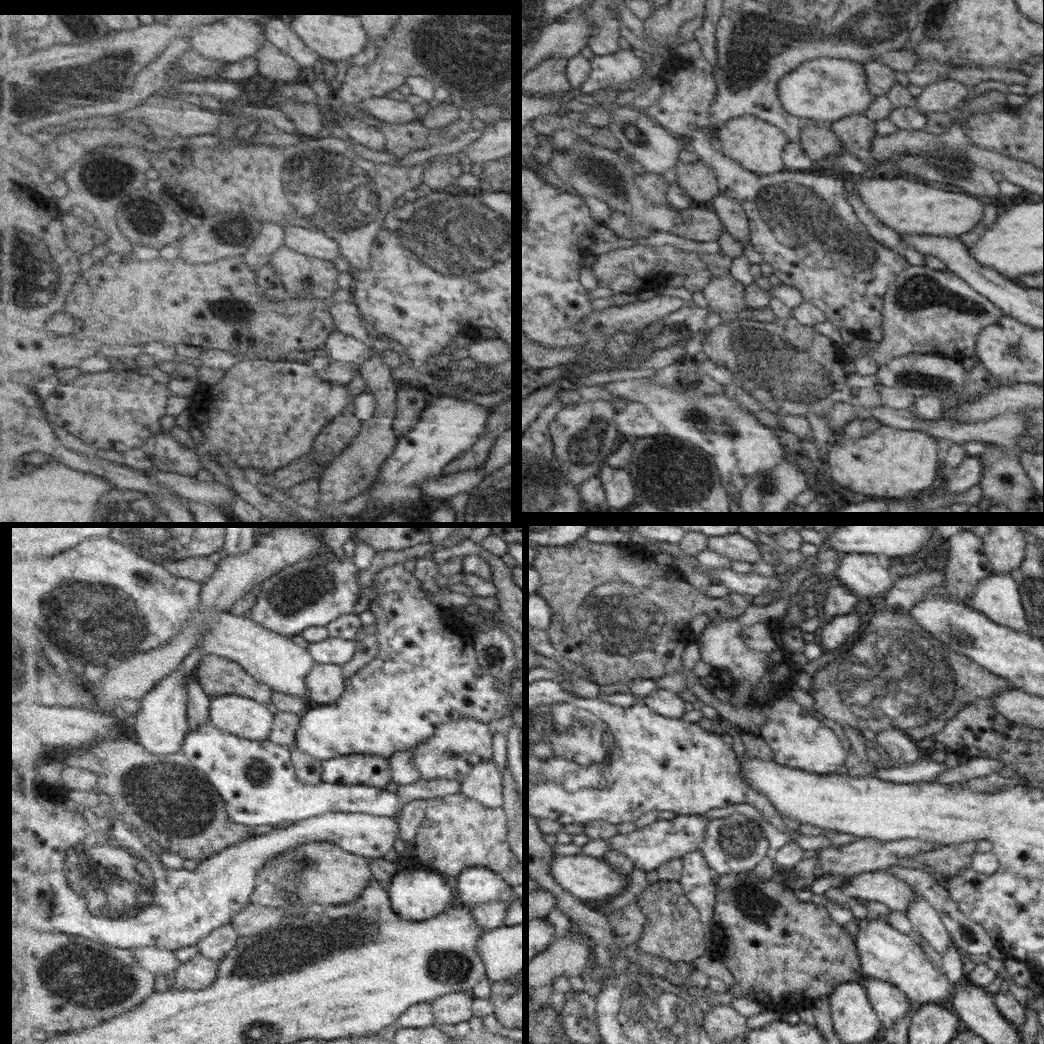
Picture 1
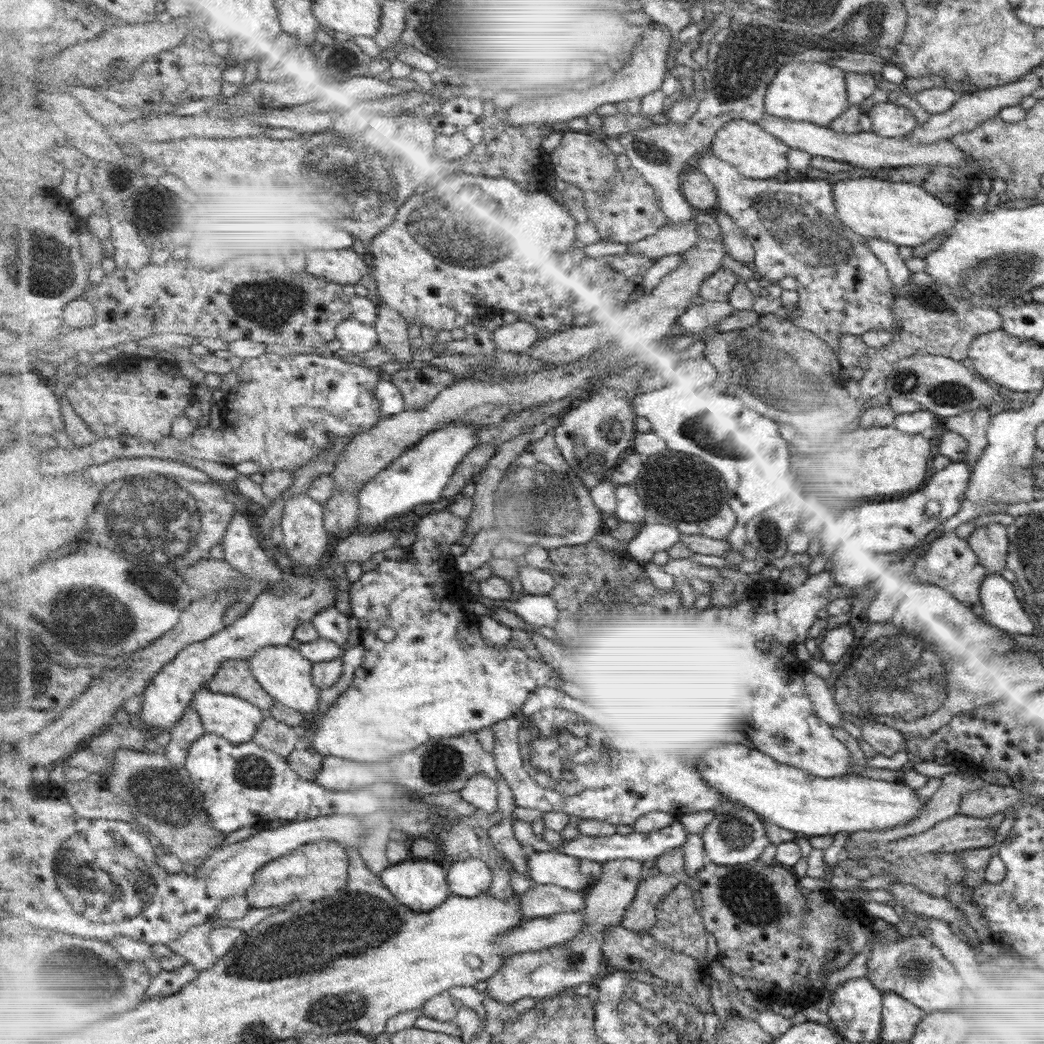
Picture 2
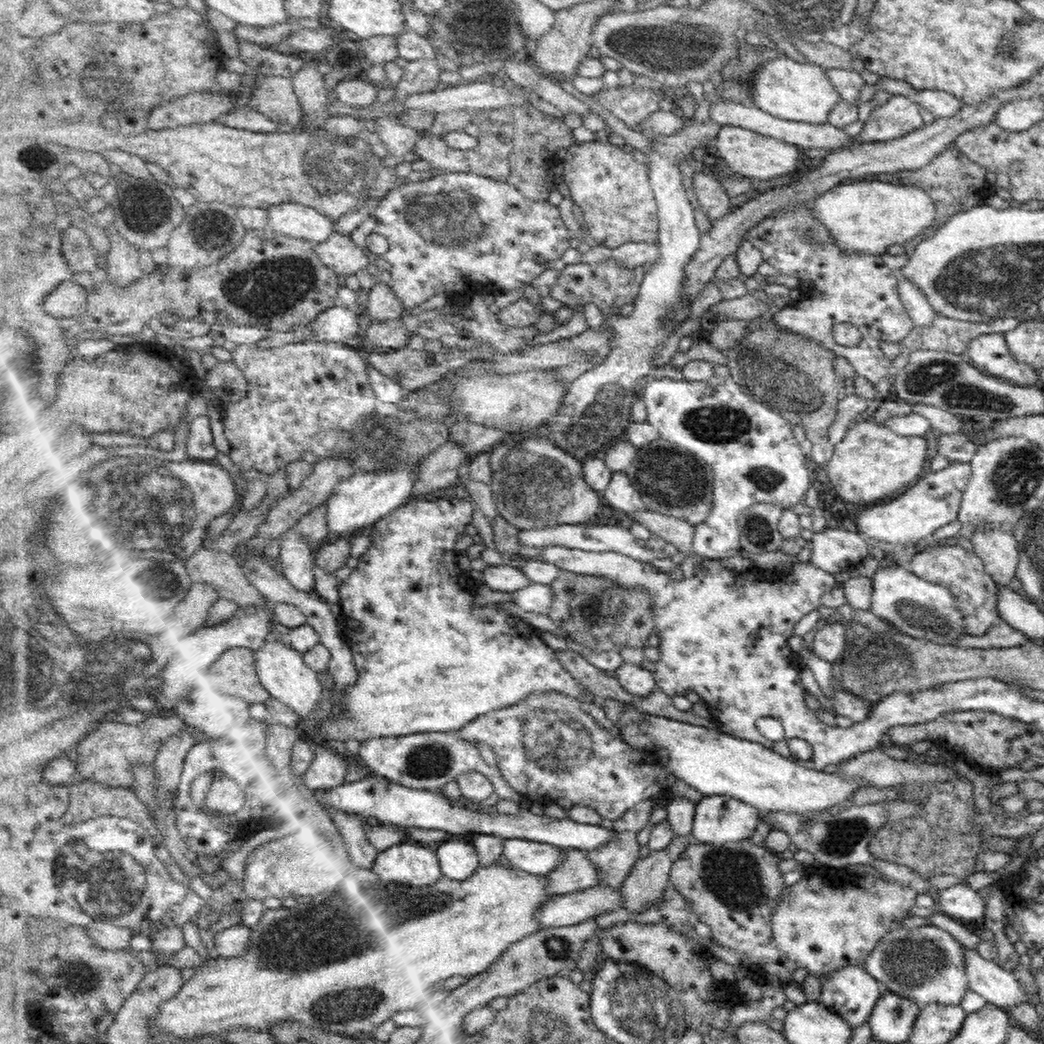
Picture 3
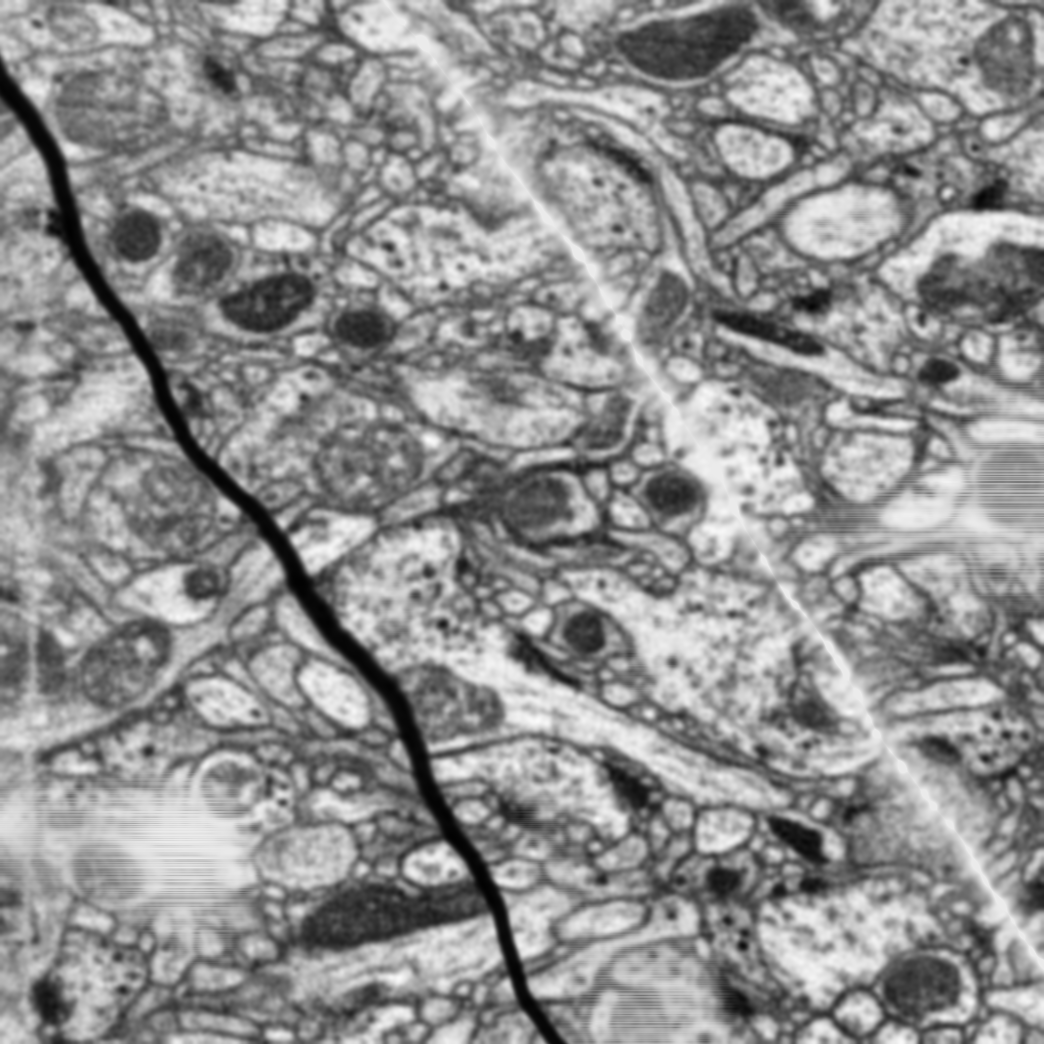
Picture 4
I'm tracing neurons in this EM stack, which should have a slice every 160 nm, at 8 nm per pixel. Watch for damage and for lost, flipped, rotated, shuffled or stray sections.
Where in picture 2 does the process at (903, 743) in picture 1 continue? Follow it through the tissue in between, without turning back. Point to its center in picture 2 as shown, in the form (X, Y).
(885, 740)

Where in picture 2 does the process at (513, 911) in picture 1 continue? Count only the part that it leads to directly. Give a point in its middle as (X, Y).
(544, 901)

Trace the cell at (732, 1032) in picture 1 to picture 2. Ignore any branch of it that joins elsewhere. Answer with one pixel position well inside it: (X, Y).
(744, 1035)

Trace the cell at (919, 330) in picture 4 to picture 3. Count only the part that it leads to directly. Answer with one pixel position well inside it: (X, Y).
(916, 301)

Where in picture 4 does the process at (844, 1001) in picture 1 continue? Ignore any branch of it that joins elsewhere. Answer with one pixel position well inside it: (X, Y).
(860, 1013)

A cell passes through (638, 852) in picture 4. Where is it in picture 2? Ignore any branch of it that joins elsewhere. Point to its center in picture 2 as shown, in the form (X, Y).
(547, 974)

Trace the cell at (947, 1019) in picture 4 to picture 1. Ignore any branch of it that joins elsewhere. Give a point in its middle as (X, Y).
(886, 955)

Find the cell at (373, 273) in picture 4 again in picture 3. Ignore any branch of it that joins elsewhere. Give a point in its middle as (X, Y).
(341, 254)

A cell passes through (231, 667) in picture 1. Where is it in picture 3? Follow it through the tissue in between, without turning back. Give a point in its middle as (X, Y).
(237, 671)

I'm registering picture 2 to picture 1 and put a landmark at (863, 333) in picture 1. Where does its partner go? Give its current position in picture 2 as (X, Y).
(857, 337)

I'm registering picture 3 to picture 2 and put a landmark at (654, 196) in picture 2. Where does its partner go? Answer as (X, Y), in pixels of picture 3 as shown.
(658, 197)

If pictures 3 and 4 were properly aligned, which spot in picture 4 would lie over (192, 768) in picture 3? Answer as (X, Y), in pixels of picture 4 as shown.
(206, 762)

